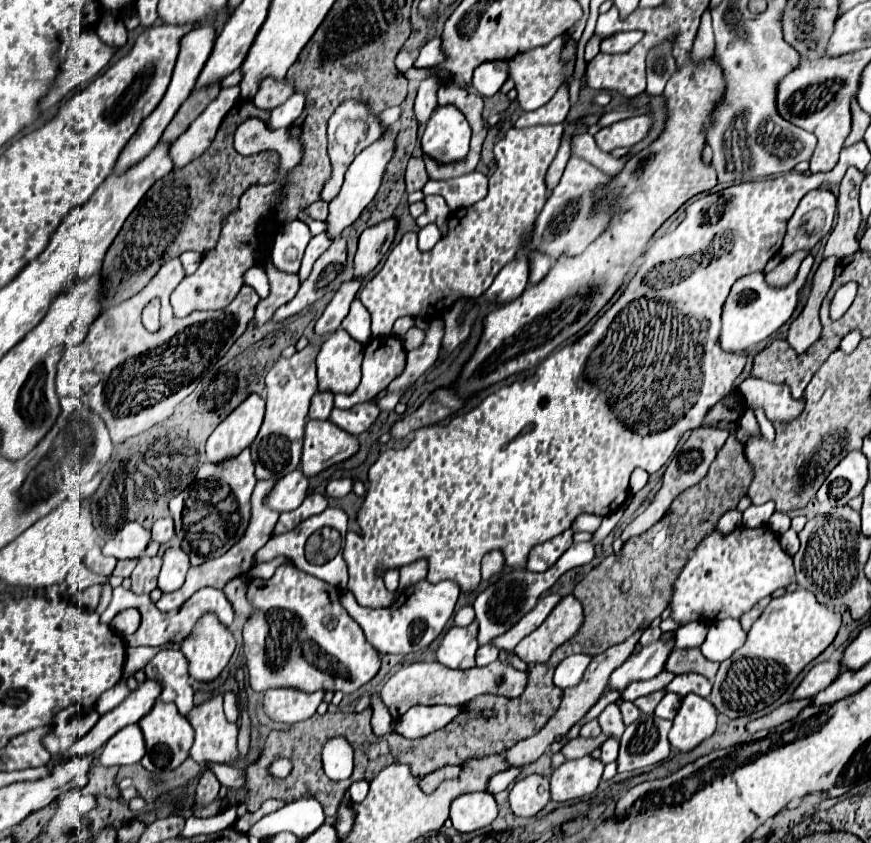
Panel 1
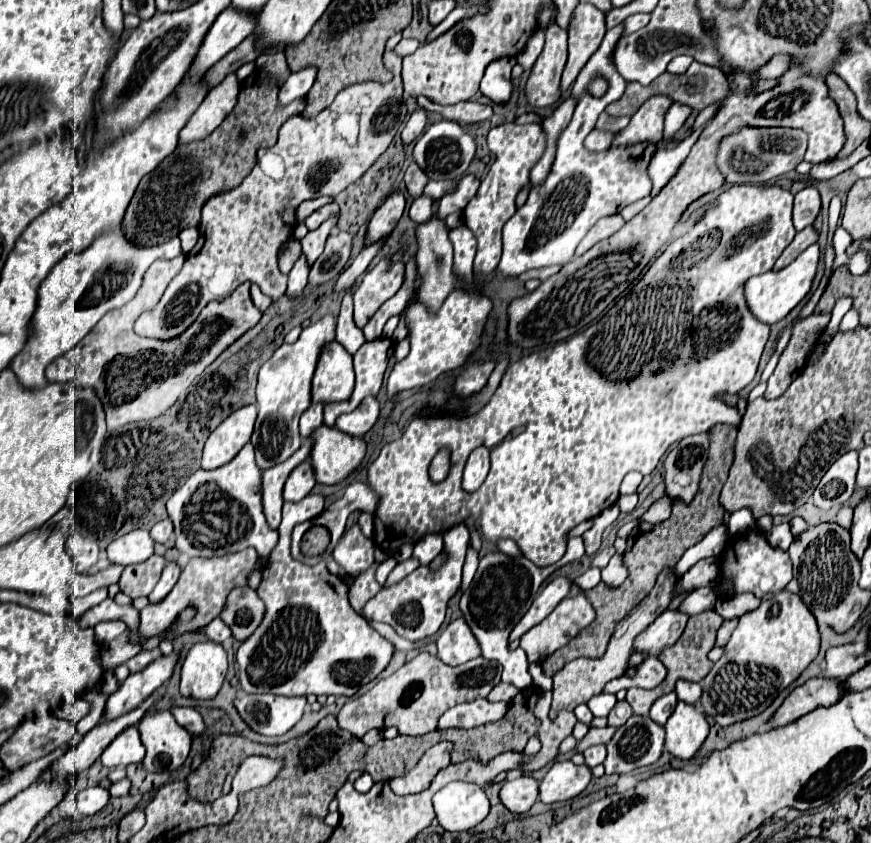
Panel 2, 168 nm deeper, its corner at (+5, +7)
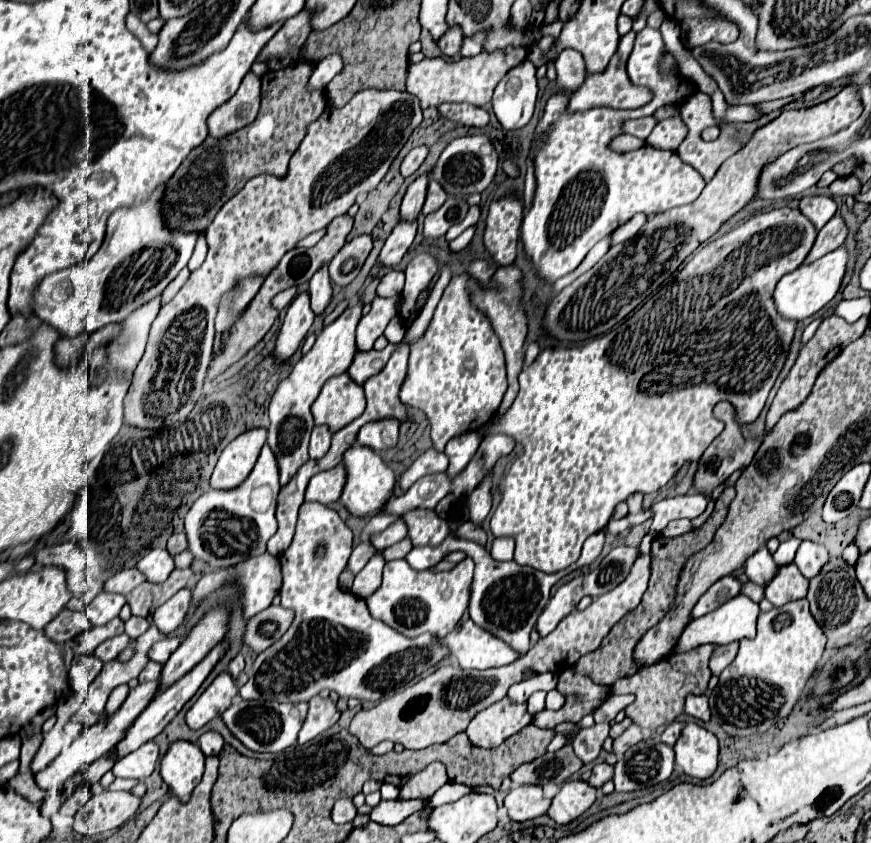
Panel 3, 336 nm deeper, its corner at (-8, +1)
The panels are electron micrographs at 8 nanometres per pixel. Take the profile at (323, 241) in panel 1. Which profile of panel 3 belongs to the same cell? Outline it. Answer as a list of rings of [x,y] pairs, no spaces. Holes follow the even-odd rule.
[[[299,292],[291,306],[287,308],[281,332],[277,336],[277,346],[275,346],[275,358],[277,360],[287,360],[295,350],[299,348],[301,340],[305,338],[307,330],[313,324],[313,310],[311,310],[311,298],[307,292]]]

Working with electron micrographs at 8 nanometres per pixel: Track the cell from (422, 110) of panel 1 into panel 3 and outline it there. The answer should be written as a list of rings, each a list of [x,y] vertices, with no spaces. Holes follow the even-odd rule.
[[[415,146],[407,156],[405,156],[405,160],[401,162],[401,174],[407,178],[407,176],[411,176],[419,166],[421,166],[421,162],[425,160],[425,156],[427,156],[427,152],[429,152],[429,146]]]

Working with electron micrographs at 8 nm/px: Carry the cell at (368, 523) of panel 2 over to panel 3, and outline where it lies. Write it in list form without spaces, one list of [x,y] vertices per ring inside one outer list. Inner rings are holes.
[[[377,550],[373,554],[373,558],[367,562],[367,566],[355,576],[355,582],[351,586],[351,592],[355,596],[361,596],[361,598],[371,596],[381,586],[384,566],[385,558],[383,558],[383,550]]]

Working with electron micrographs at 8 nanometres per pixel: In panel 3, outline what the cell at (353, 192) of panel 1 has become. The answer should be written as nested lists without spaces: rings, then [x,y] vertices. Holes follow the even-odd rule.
[[[325,264],[309,280],[309,294],[313,300],[315,314],[321,314],[325,310],[325,306],[331,300],[331,292],[333,292],[333,288],[331,288],[331,280],[329,280],[329,264]]]

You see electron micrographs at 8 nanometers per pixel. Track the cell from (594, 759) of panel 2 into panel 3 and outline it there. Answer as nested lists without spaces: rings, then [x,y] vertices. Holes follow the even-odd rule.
[[[601,762],[601,764],[595,764],[589,782],[591,782],[595,788],[599,788],[599,786],[603,786],[607,780],[611,780],[611,778],[613,778],[613,766],[607,764],[607,762]]]

